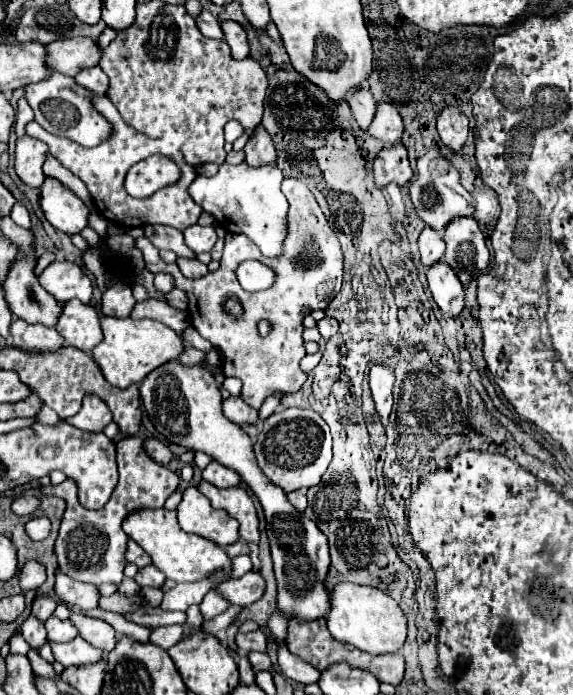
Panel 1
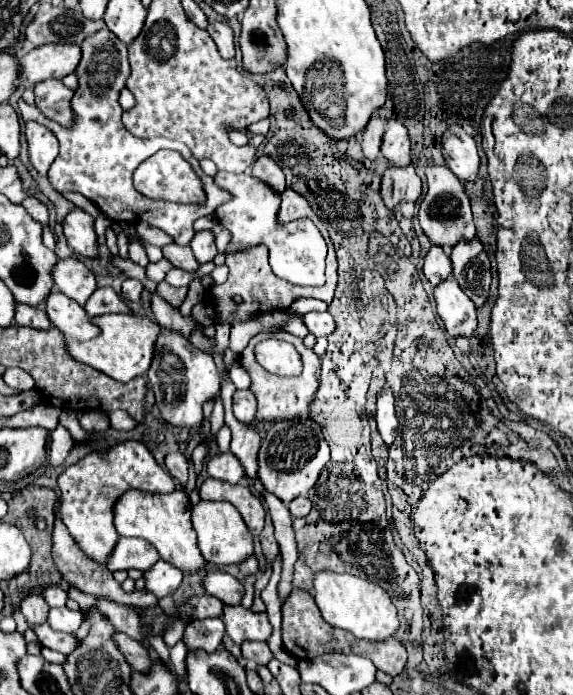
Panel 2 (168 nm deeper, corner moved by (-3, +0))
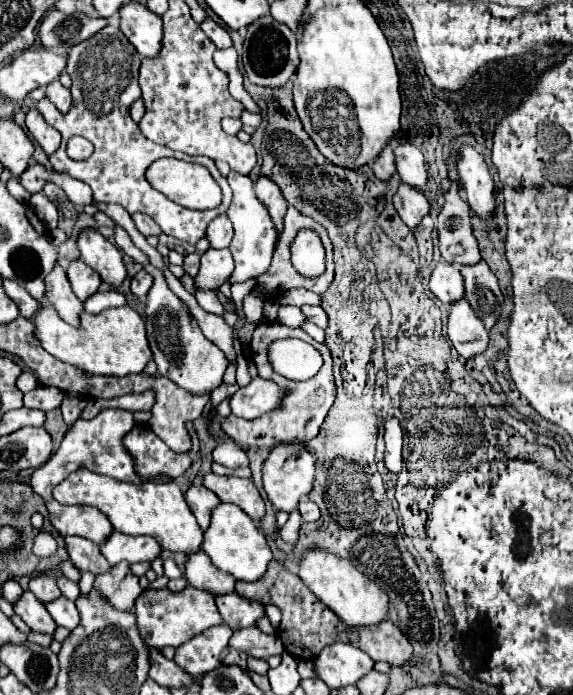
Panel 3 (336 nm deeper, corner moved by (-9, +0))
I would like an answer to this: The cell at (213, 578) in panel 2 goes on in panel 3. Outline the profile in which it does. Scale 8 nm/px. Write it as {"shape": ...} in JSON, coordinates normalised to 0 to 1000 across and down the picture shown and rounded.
{"shape":[[[356,793],[339,796],[328,801],[325,810],[325,833],[335,845],[342,847],[356,847],[370,856],[391,856],[391,853],[405,853],[412,833],[398,824],[387,824],[384,819],[377,819],[370,813],[370,807],[363,807],[363,799]]]}

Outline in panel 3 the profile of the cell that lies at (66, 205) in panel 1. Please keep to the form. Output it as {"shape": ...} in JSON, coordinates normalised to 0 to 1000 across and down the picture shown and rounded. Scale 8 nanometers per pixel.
{"shape":[[[143,329],[136,338],[136,358],[147,378],[171,390],[178,404],[195,407],[199,413],[216,404],[220,384],[213,378],[213,364],[202,353],[182,344],[182,338],[171,329]]]}

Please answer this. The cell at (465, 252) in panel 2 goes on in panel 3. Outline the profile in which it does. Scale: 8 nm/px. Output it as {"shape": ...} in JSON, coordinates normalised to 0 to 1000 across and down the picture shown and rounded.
{"shape":[[[845,373],[834,376],[831,381],[803,384],[803,393],[810,399],[817,436],[824,439],[831,453],[845,462],[848,473],[859,473],[880,436],[880,424],[869,413],[866,396],[855,390]]]}

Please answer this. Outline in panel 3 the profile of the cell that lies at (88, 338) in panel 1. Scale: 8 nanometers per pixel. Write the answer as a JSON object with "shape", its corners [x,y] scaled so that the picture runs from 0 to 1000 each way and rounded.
{"shape":[[[98,381],[98,387],[80,399],[80,430],[119,468],[140,471],[140,450],[147,447],[147,439],[126,422],[108,381]]]}

